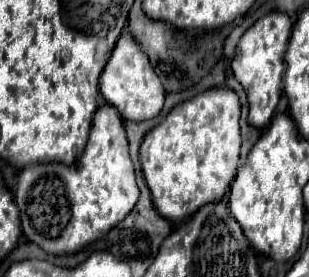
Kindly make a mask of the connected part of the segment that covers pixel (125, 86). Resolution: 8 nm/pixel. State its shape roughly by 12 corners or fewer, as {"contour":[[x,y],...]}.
{"contour":[[127,31],[99,79],[123,119],[157,117],[165,89]]}

